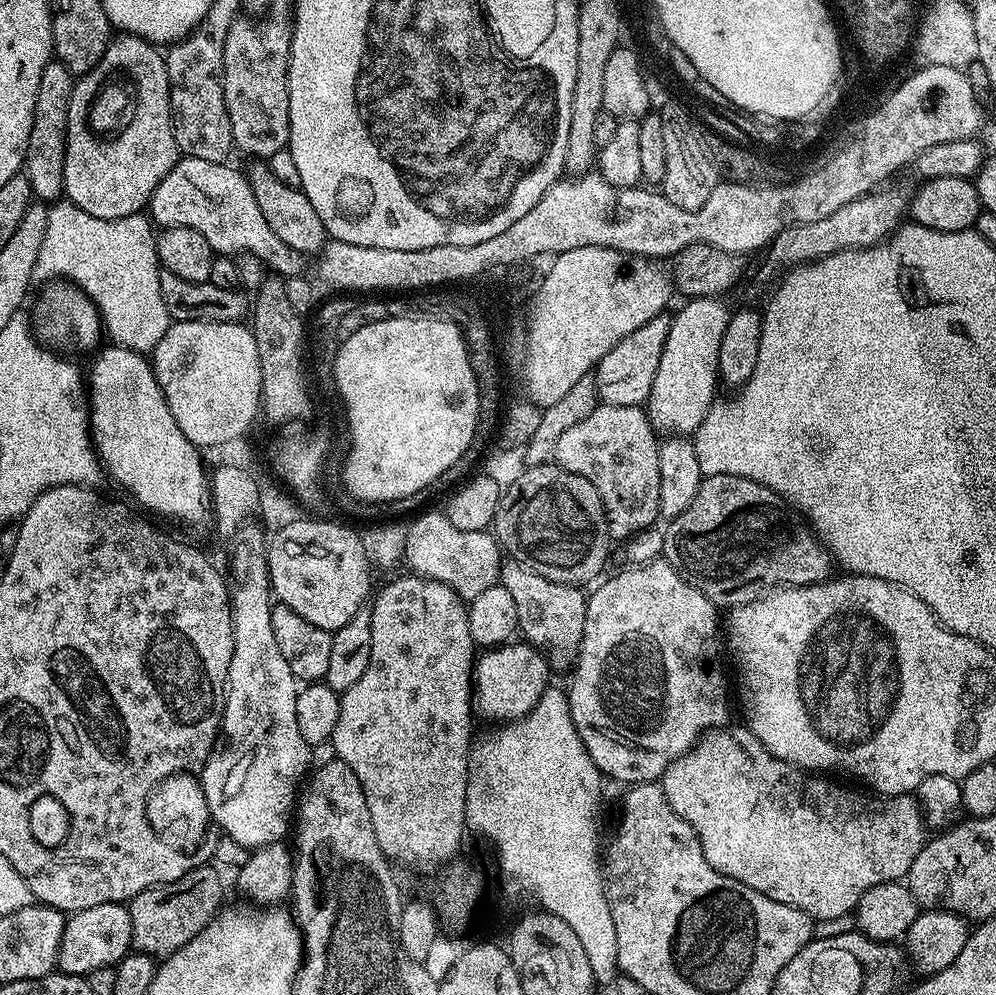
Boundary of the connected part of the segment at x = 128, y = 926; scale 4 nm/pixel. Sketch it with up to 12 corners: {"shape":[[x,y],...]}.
{"shape":[[124,904],[67,917],[58,968],[87,977],[132,948]]}

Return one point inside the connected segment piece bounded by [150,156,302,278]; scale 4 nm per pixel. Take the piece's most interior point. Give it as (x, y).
(216, 200)

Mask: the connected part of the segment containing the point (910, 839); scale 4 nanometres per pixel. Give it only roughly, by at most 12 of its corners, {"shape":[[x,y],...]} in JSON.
{"shape":[[740,750],[664,772],[710,866],[808,913],[855,913],[926,843],[919,799],[778,786],[748,816]]}

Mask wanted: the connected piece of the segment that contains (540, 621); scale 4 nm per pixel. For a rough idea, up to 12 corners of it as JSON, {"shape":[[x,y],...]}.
{"shape":[[515,558],[500,565],[523,639],[575,657],[586,596]]}

